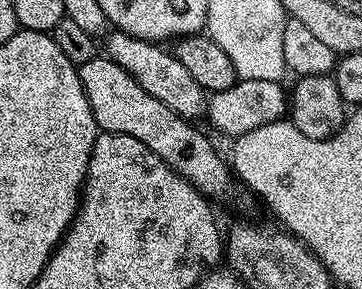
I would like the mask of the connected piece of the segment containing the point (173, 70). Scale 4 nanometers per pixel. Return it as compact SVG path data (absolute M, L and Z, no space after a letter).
M118 30L112 31L106 40L107 59L117 62L117 66L121 66L121 70L129 73L147 93L153 94L153 98L165 102L165 106L169 106L169 110L173 110L181 118L192 122L198 121L198 116L202 117L206 113L208 93L204 92L201 86L197 86L197 81L189 75L189 70L185 70L185 66L181 66L181 62L177 62L174 51L167 49L166 52L163 49L166 47L162 43L142 40Z

